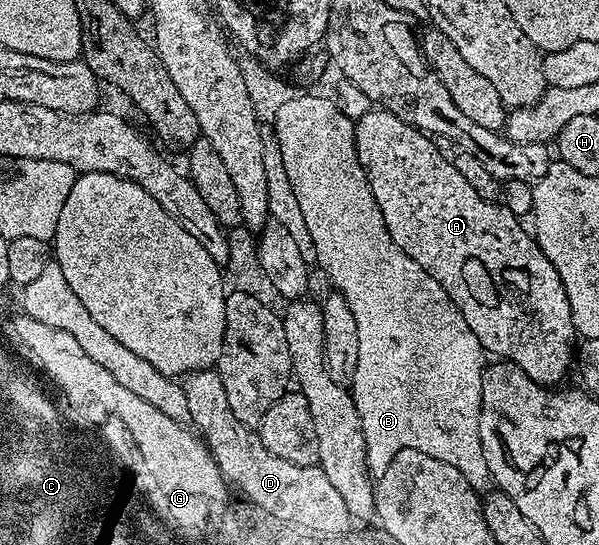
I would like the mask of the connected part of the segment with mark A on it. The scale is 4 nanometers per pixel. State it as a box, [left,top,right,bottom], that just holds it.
[355,108,577,384]

